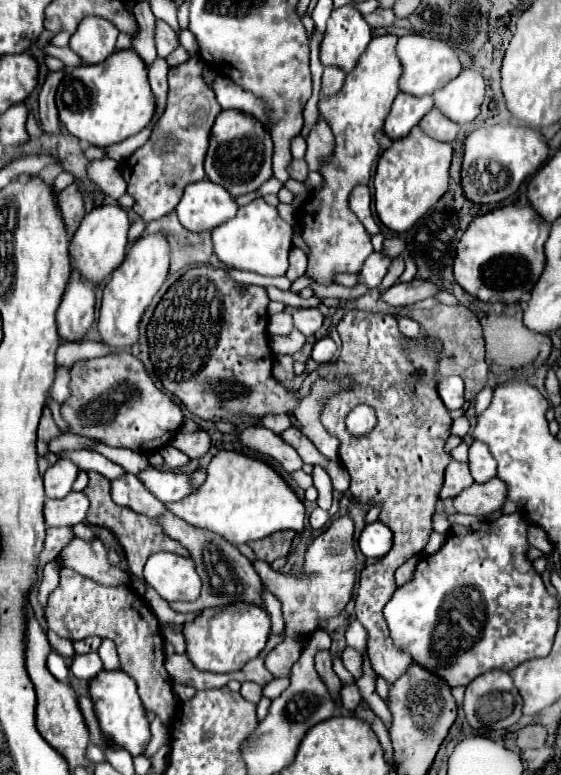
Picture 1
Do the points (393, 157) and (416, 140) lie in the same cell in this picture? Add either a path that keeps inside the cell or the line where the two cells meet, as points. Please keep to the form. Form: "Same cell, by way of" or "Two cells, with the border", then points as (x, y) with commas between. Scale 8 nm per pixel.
Same cell, by way of (392, 156)

